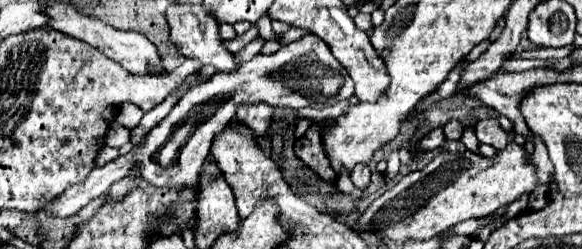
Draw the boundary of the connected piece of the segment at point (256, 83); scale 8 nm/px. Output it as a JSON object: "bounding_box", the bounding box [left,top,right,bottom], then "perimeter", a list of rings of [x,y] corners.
{"bounding_box":[30,35,354,219],"perimeter":[[[304,35],[302,39],[280,47],[274,55],[256,55],[254,59],[242,63],[232,73],[216,73],[206,83],[190,89],[180,97],[174,109],[154,127],[140,147],[132,147],[126,155],[120,155],[106,167],[96,167],[82,183],[72,185],[72,189],[64,191],[52,203],[48,203],[42,211],[30,213],[32,219],[44,217],[70,217],[86,207],[92,199],[108,193],[110,185],[124,177],[138,177],[150,181],[156,187],[180,187],[180,185],[196,185],[202,163],[210,155],[212,141],[216,133],[224,131],[236,115],[238,105],[256,105],[268,103],[270,107],[316,107],[324,109],[332,105],[332,99],[342,101],[354,95],[354,85],[344,67],[332,57],[332,51],[320,37]]]}

